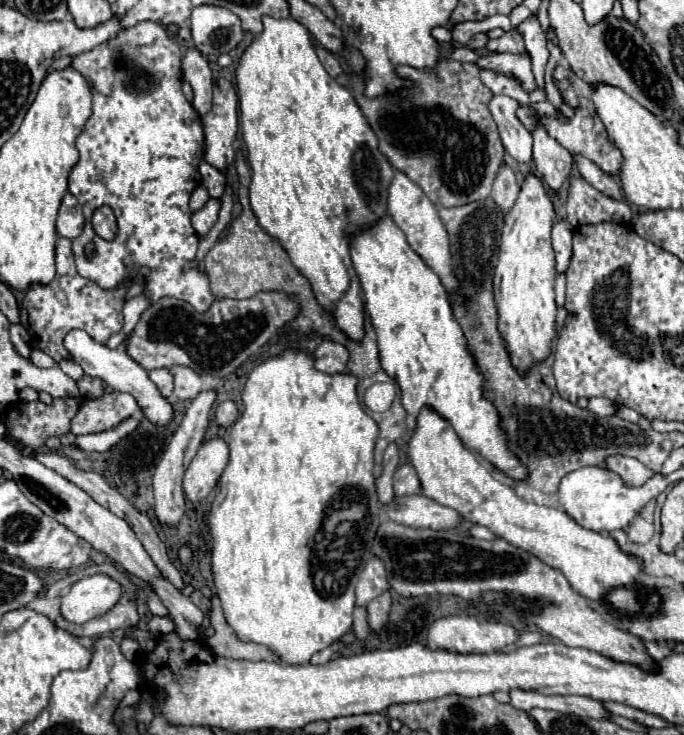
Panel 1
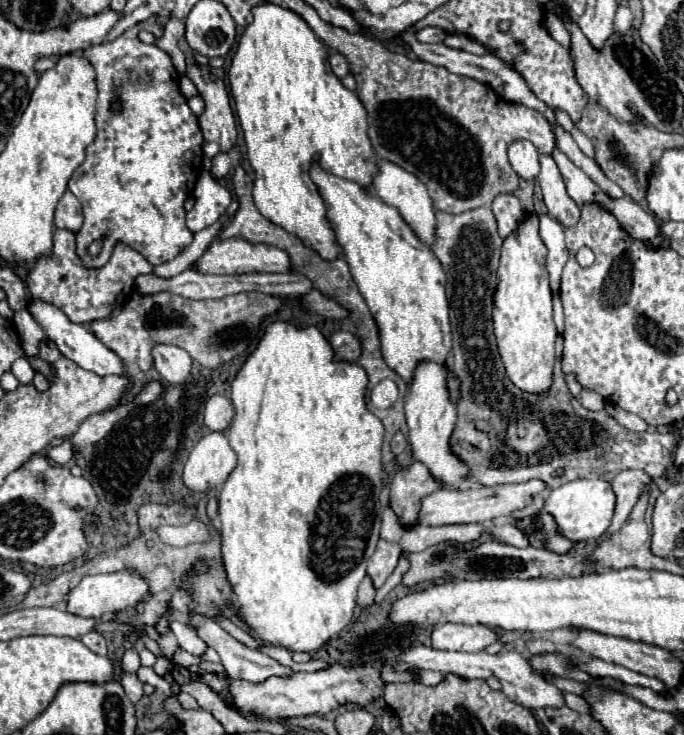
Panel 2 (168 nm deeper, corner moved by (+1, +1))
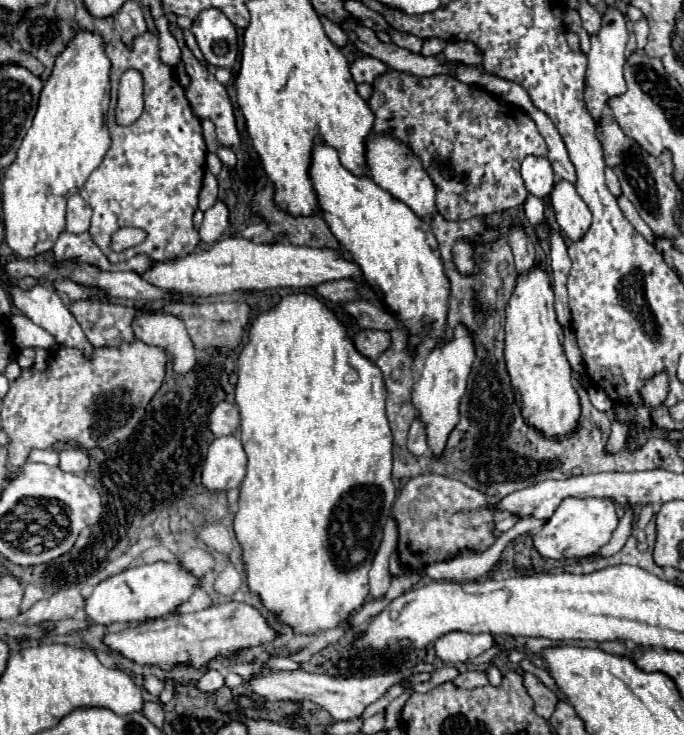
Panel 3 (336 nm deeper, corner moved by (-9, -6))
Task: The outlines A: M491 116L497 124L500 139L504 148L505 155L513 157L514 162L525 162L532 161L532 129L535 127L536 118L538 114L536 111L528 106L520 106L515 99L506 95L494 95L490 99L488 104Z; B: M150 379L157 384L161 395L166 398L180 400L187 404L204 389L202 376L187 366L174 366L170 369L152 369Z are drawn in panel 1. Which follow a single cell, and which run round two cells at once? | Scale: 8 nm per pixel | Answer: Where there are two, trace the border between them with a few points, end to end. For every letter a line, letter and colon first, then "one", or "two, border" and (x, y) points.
A: two, border (520, 106), (515, 114), (531, 131)
B: two, border (171, 370), (173, 378), (173, 392), (171, 395), (173, 398)

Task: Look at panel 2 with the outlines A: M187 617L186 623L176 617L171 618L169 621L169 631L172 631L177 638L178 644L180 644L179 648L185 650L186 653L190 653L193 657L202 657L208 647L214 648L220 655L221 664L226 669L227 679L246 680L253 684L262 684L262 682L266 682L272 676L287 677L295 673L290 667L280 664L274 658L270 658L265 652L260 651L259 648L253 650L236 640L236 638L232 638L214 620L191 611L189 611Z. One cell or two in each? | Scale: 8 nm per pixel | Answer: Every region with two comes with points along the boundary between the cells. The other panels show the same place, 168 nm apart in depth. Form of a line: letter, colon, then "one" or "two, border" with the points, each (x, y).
A: two, border (186, 623), (197, 635), (209, 646)

